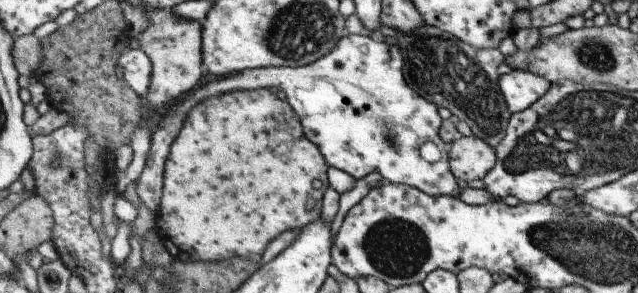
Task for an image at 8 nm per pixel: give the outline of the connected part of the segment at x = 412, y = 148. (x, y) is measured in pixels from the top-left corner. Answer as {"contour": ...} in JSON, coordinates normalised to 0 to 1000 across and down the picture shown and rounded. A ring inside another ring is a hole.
{"contour":[[[550,116],[534,133],[534,143],[505,201],[473,229],[440,229],[440,235],[393,235],[378,256],[362,256],[343,276],[334,276],[303,311],[299,324],[288,324],[276,358],[254,379],[255,406],[237,464],[235,515],[229,543],[229,567],[215,614],[216,676],[223,696],[245,737],[251,727],[252,686],[259,659],[257,604],[260,560],[274,474],[284,457],[290,406],[295,406],[296,379],[303,379],[306,358],[315,345],[346,324],[356,311],[371,304],[422,304],[428,311],[445,311],[450,341],[459,375],[470,399],[478,461],[484,481],[497,495],[497,509],[506,522],[514,563],[528,570],[547,590],[556,611],[596,601],[610,621],[622,628],[639,628],[676,669],[710,669],[721,672],[724,645],[719,642],[716,604],[710,594],[705,563],[704,495],[690,468],[693,420],[688,392],[687,358],[671,345],[650,311],[638,276],[638,205],[625,157],[610,147],[597,147],[589,126]],[[666,488],[680,488],[693,522],[691,539],[680,560],[669,556],[660,529],[660,502]]]}

